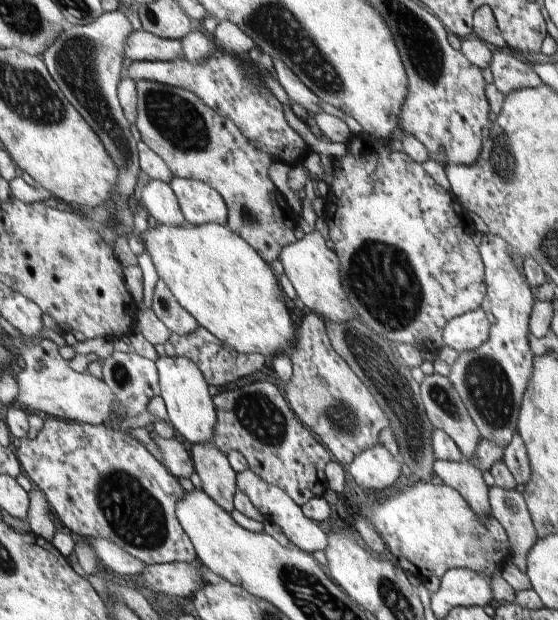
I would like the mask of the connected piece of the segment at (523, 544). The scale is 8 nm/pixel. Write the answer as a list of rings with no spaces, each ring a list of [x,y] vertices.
[[[493,486],[489,487],[488,497],[492,512],[491,517],[495,517],[507,531],[512,562],[520,571],[526,572],[528,554],[535,546],[535,543],[538,542],[538,534],[536,533],[534,522],[530,517],[530,512],[526,505],[524,496],[516,489],[509,490]]]

